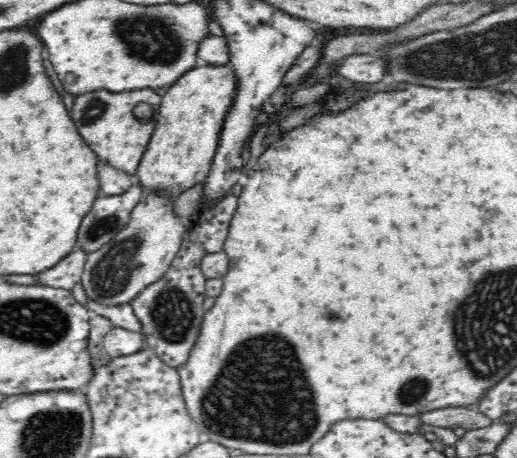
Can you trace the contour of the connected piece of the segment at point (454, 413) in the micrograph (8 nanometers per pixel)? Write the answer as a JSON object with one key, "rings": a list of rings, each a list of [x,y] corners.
{"rings":[[[451,407],[440,408],[425,414],[419,415],[420,421],[424,424],[434,425],[453,430],[462,427],[466,431],[488,427],[493,420],[484,415],[478,409]]]}

